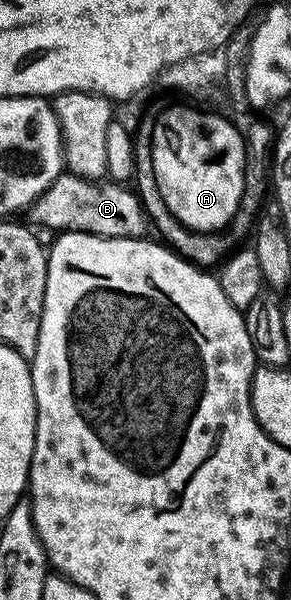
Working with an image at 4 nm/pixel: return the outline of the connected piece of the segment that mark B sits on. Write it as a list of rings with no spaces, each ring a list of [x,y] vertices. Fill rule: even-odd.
[[[70,171],[59,174],[29,206],[30,224],[68,233],[92,233],[98,237],[141,237],[149,233],[149,222],[134,188],[110,179],[90,181]],[[35,224],[35,225],[34,225]]]

